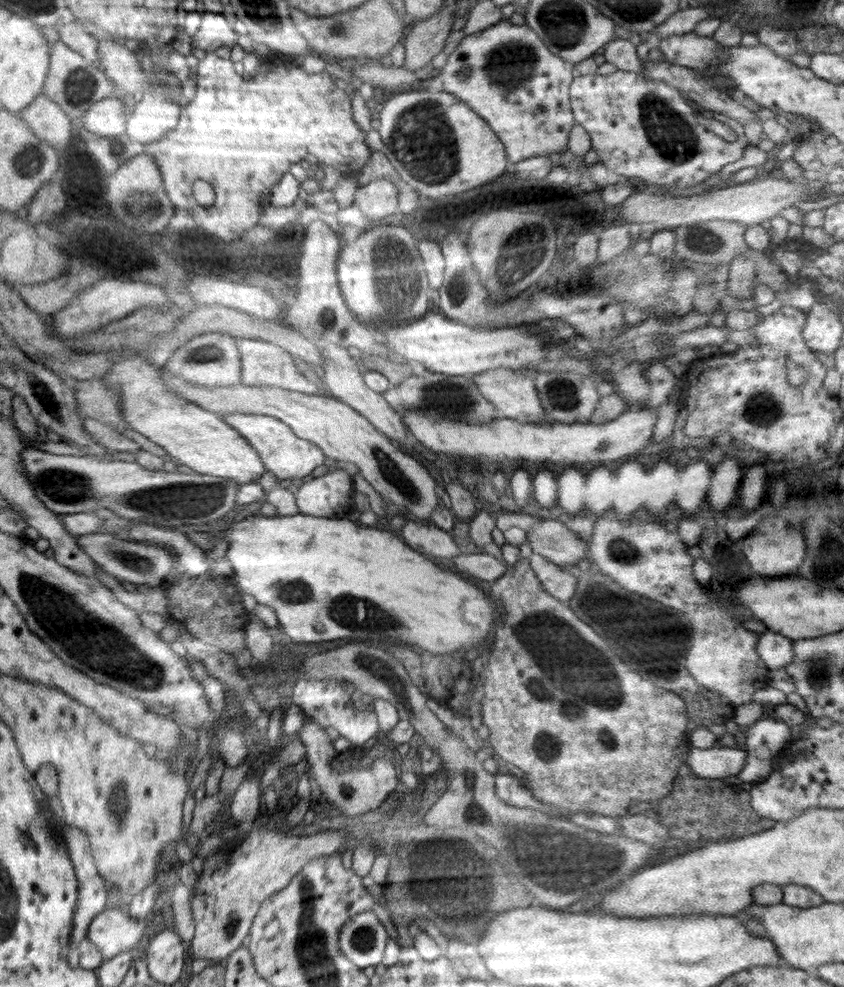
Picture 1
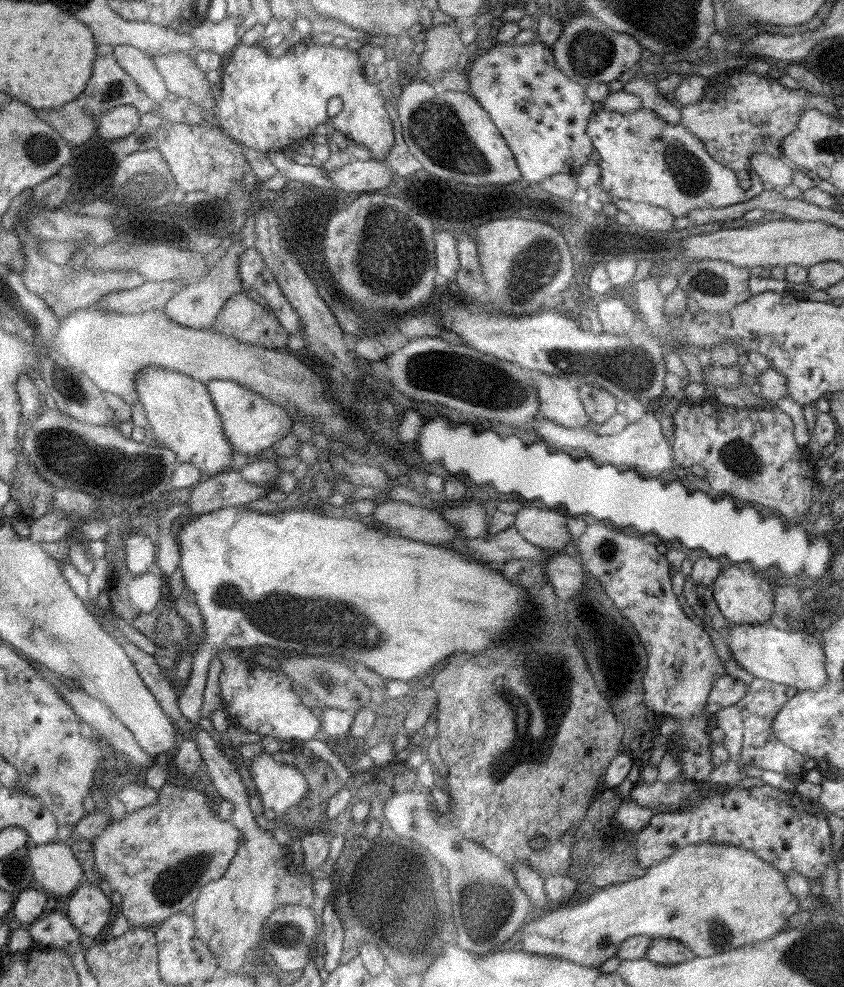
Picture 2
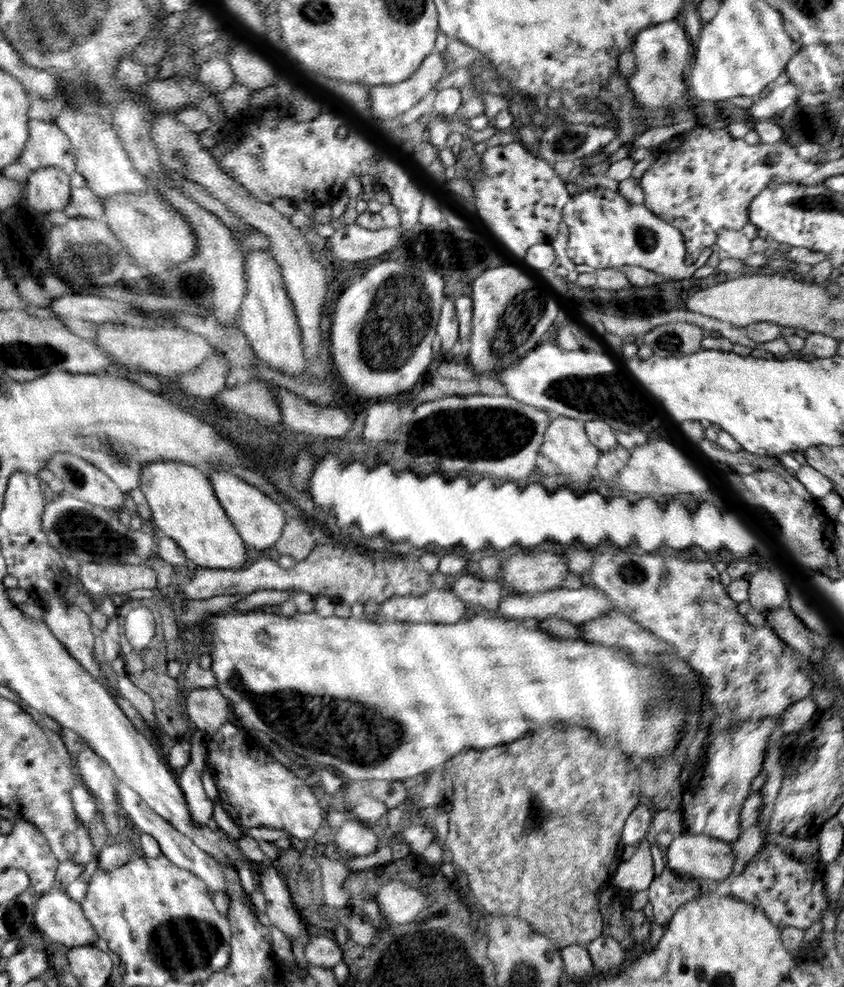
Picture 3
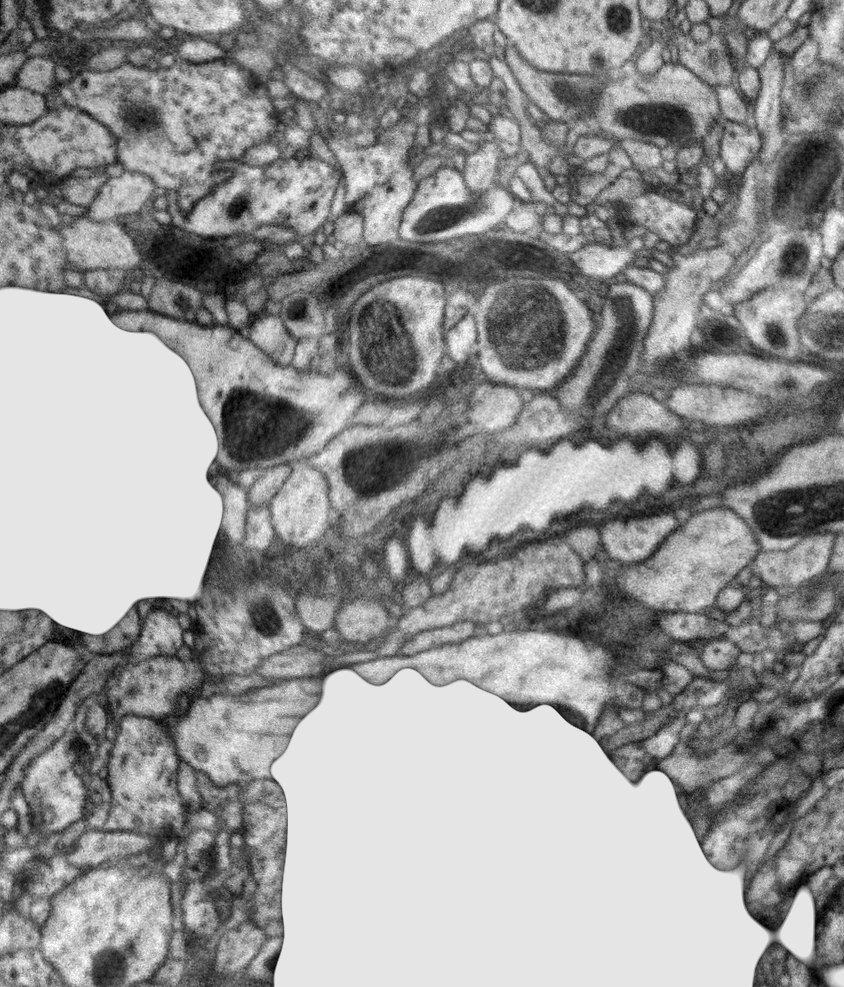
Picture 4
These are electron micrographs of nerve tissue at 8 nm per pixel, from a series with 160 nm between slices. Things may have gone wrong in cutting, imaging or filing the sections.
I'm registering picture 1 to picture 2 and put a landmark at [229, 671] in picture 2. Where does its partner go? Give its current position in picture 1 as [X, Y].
[304, 664]

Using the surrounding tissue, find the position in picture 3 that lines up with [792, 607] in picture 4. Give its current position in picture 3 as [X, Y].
[102, 539]

